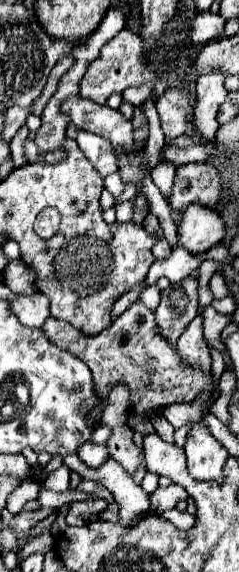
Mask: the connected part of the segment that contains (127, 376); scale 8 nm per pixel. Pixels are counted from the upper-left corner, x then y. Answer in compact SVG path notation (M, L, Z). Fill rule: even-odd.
M134 302L102 334L94 338L84 336L84 344L80 342L80 332L64 320L48 318L42 330L54 344L78 356L92 370L94 388L102 400L106 400L112 384L126 382L132 392L132 410L136 414L146 414L152 408L166 408L178 402L192 402L196 400L198 392L214 388L212 374L192 370L190 366L180 362L178 350L170 342L164 342L162 336L158 334L154 312L146 310L140 302ZM80 346L82 346L82 352L80 352Z

